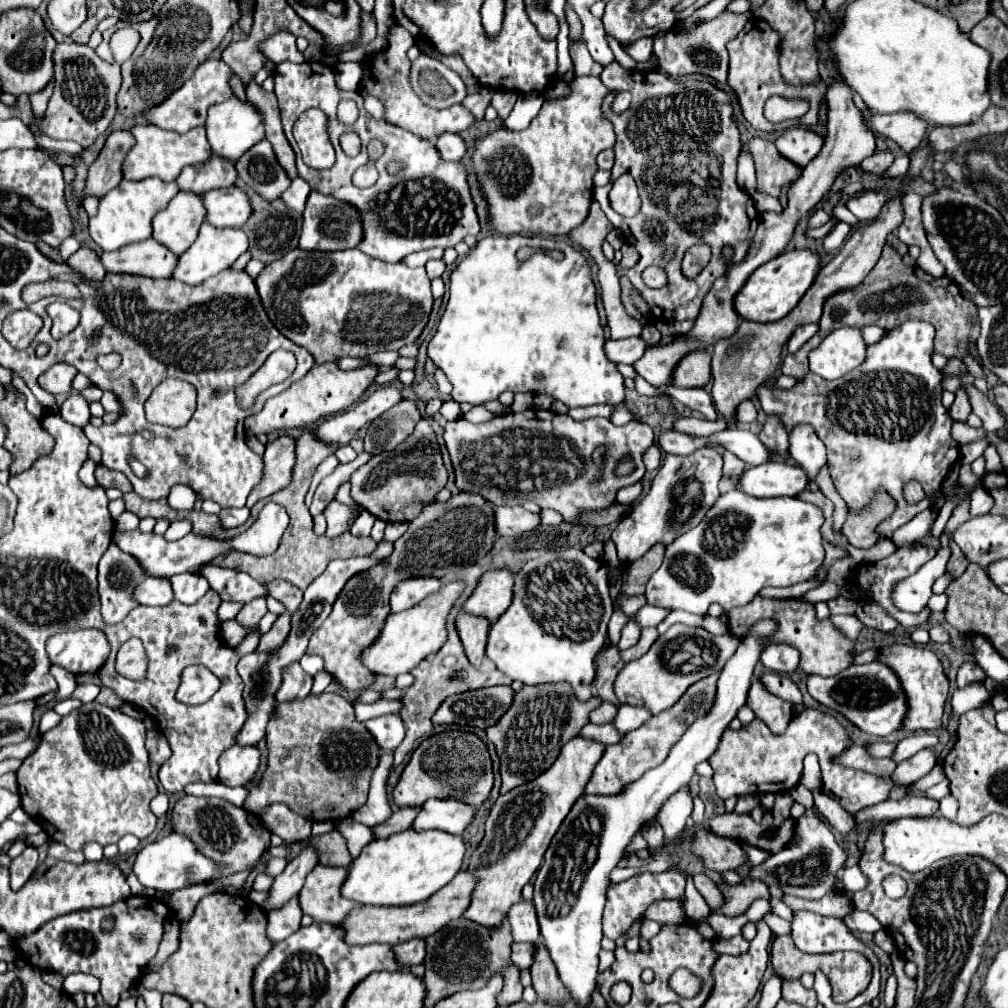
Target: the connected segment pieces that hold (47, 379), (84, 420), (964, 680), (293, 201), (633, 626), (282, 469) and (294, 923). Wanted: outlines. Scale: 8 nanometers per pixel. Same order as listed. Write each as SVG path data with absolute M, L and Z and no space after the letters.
M57 363L57 365L53 365L49 371L45 371L45 373L39 377L39 385L41 385L45 391L53 393L53 395L69 393L75 375L77 375L77 369L75 369L73 365Z
M71 393L61 405L61 417L71 425L85 427L91 419L89 403L85 401L85 397L81 397L81 393Z
M965 661L957 671L957 685L959 687L963 687L963 685L967 685L971 681L983 681L983 679L985 679L985 673L971 661Z
M297 177L297 179L291 181L289 189L283 193L281 199L283 199L283 203L285 203L289 209L293 209L293 211L297 211L297 213L303 213L305 201L307 201L309 193L311 193L309 183L303 181L301 177Z
M633 617L629 619L629 623L623 627L621 631L621 641L619 641L619 649L629 649L633 647L637 641L639 641L639 635L641 635L641 629L639 625L633 621Z
M279 437L273 443L267 443L263 463L263 479L247 497L247 507L253 507L259 499L273 495L289 483L291 467L295 463L295 441L291 437Z
M293 897L289 903L285 903L281 909L275 909L269 913L267 919L267 937L277 943L295 933L301 925L301 909L297 905L297 897Z

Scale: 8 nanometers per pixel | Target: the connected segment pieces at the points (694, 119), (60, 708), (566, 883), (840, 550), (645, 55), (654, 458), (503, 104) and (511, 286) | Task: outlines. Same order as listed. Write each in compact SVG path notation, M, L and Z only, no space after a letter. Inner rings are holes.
M617 61L609 63L603 67L599 79L603 81L603 85L611 91L605 99L603 99L603 107L601 113L607 121L613 123L615 129L615 145L613 145L613 153L615 153L615 165L611 169L611 179L617 179L623 173L629 173L637 187L639 187L639 195L641 195L641 209L635 217L627 219L617 215L609 203L603 203L603 211L609 217L609 221L613 223L613 227L617 231L623 233L623 239L631 245L637 247L641 259L633 269L617 269L619 277L627 277L631 281L631 285L639 291L639 295L645 299L645 303L649 307L657 307L665 313L671 313L671 317L675 321L683 321L683 319L695 319L701 307L701 299L709 293L711 285L715 279L719 279L721 275L727 273L727 265L723 263L721 257L721 247L723 245L733 245L735 247L735 263L743 261L755 231L751 231L757 227L759 223L759 213L753 207L753 199L743 193L735 181L735 165L737 165L737 157L741 151L741 141L739 141L739 131L737 125L733 121L733 107L729 101L729 95L713 85L709 85L709 93L701 95L701 93L691 93L685 87L685 81L673 81L671 77L665 77L665 73L661 71L627 71L623 69ZM613 89L621 89L621 91L629 91L633 95L631 99L631 107L623 113L623 115L613 115L611 113L611 103L613 103ZM697 243L705 243L711 247L711 263L701 271L701 275L695 281L689 281L683 277L681 273L681 259L683 253ZM667 245L675 245L675 257L671 261L665 261L665 247ZM649 265L659 265L667 271L667 285L661 289L651 289L643 283L641 273L649 267Z
M61 699L61 701L55 701L53 711L55 711L55 713L59 713L59 715L63 717L63 715L71 713L73 709L77 709L77 707L81 707L81 703L79 703L77 699Z
M763 619L757 621L747 637L739 643L733 657L725 663L719 681L717 681L717 699L713 709L695 721L685 735L673 745L667 759L655 769L647 771L639 781L633 781L623 787L621 793L615 795L581 795L571 807L569 815L561 823L555 833L541 869L535 879L533 905L537 909L541 941L549 947L551 959L557 965L559 977L569 991L569 995L585 1007L589 1003L589 995L595 989L597 965L599 965L599 949L601 949L601 915L605 907L605 893L613 885L609 873L617 867L617 863L625 857L627 845L633 841L637 833L641 833L643 825L653 821L665 801L677 793L681 787L689 785L695 765L705 761L717 747L723 729L737 715L737 709L745 705L749 681L753 677L755 663L759 661L769 637L777 633L777 621Z
M823 543L823 547L825 547L825 561L823 561L823 569L827 569L827 565L831 563L831 561L835 561L835 559L839 559L839 557L843 557L843 553L845 553L845 547L841 547L841 545L833 545L833 543Z
M645 37L645 39L635 41L633 45L629 45L625 51L627 51L635 61L645 63L645 61L651 57L651 53L653 53L651 47L653 47L653 39L651 39L651 37Z
M651 445L651 447L643 453L643 463L645 463L647 471L655 471L655 469L659 467L659 463L661 463L661 451L659 451L659 447Z
M497 91L493 95L493 99L491 99L491 105L497 109L501 119L507 119L511 109L515 107L515 101L517 101L517 93L501 93L501 91Z
M511 235L511 237L485 237L481 239L475 249L463 259L459 261L457 269L451 273L451 285L449 285L449 303L447 309L439 321L437 333L433 335L433 339L429 341L427 347L427 357L435 363L435 367L439 367L447 379L453 385L451 397L457 403L471 403L471 405L483 405L487 401L495 401L503 391L511 391L511 393L545 393L555 397L557 401L563 401L569 407L583 407L583 405L597 405L597 403L605 403L605 405L617 405L621 401L625 401L625 385L623 385L623 375L617 371L615 363L611 363L605 353L603 353L603 329L599 323L599 315L597 315L597 307L595 307L595 285L593 285L593 277L589 271L589 265L585 261L585 257L571 247L565 241L551 241L551 239L541 239L541 237L527 237L527 235ZM519 247L537 247L537 249L559 249L563 251L565 259L563 261L553 261L551 257L547 257L545 253L537 253L527 261L517 261L515 253ZM535 373L543 373L543 381L535 381L533 375Z

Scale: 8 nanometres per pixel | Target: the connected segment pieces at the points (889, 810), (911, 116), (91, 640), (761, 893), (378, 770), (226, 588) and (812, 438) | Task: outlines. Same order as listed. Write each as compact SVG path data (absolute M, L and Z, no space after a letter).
M909 797L903 799L885 799L871 807L863 807L853 813L855 823L863 821L883 821L883 819L899 819L899 817L929 817L939 811L939 803L923 797Z
M899 111L889 115L873 115L867 125L871 131L879 131L881 135L893 139L905 153L911 153L925 137L929 123L911 111Z
M101 629L65 631L47 639L47 655L71 673L97 671L107 661L109 643Z
M743 879L739 885L729 885L729 883L717 883L717 889L723 895L723 903L717 909L711 909L711 913L725 915L725 917L739 917L743 915L749 905L763 897L769 899L769 889L763 881L753 881L753 879Z
M381 751L379 763L377 763L377 767L373 771L373 779L371 779L369 801L365 803L365 807L361 807L361 811L357 811L353 815L353 819L361 821L367 827L379 825L379 821L387 819L393 813L389 799L387 799L387 793L385 793L385 783L387 783L387 775L389 775L391 765L393 765L393 751Z
M207 565L203 567L203 577L209 581L211 589L221 597L221 601L233 601L233 603L245 603L245 599L263 597L265 589L259 581L249 577L243 571L235 569L221 569Z
M799 425L789 435L789 453L797 465L807 473L809 481L815 481L819 471L827 465L827 451L823 441L807 425Z

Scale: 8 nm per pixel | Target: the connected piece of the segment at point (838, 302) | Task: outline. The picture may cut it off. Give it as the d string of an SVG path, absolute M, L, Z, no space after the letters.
M885 243L883 253L871 273L865 277L865 281L853 289L843 289L833 293L825 305L823 305L823 315L819 321L819 331L793 355L787 355L785 361L781 363L781 373L795 377L797 383L803 381L803 377L809 373L809 363L807 355L811 349L823 341L831 331L851 325L851 327L863 327L863 325L877 325L881 329L893 329L905 321L927 321L935 327L935 351L945 355L945 357L963 357L967 353L967 341L975 341L979 333L979 323L969 325L969 315L977 319L977 307L963 299L959 285L949 279L949 277L931 277L929 273L917 269L917 267L907 267L901 259L901 255Z

